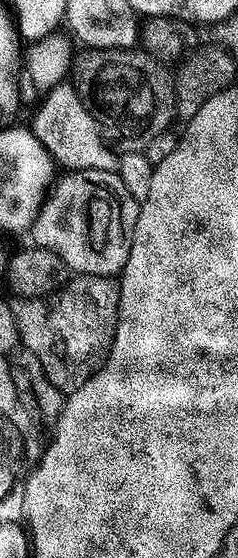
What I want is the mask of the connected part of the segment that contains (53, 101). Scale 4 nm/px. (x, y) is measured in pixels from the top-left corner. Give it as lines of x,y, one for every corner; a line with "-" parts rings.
63,82
43,95
43,100
30,124
34,136
49,152
50,157
67,171
96,169
113,172
117,169
117,155
102,142
101,129
84,106
77,87

